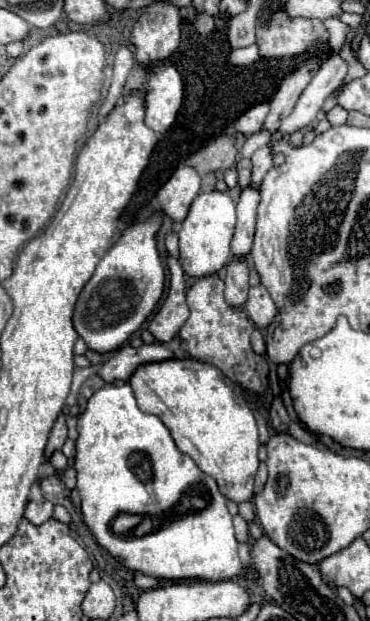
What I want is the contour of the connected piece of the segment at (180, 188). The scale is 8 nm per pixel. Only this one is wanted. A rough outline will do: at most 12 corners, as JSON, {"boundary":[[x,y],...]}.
{"boundary":[[178,167],[158,191],[162,211],[184,221],[202,179]]}

